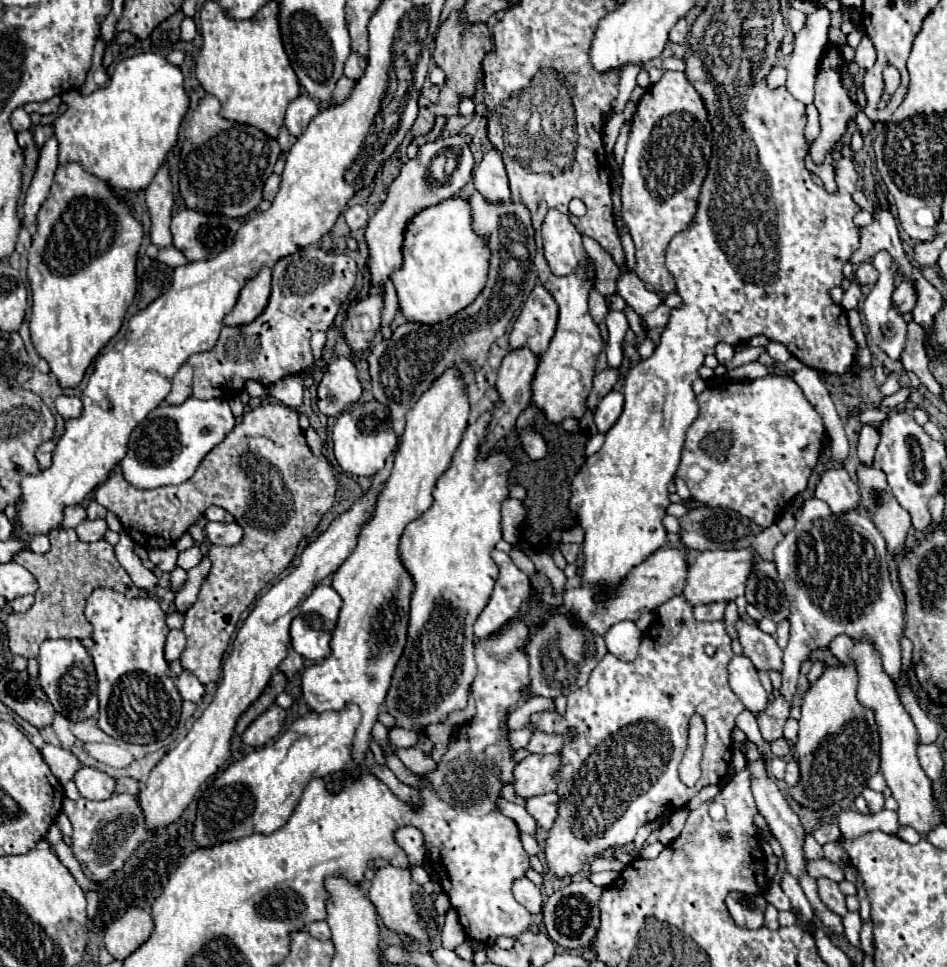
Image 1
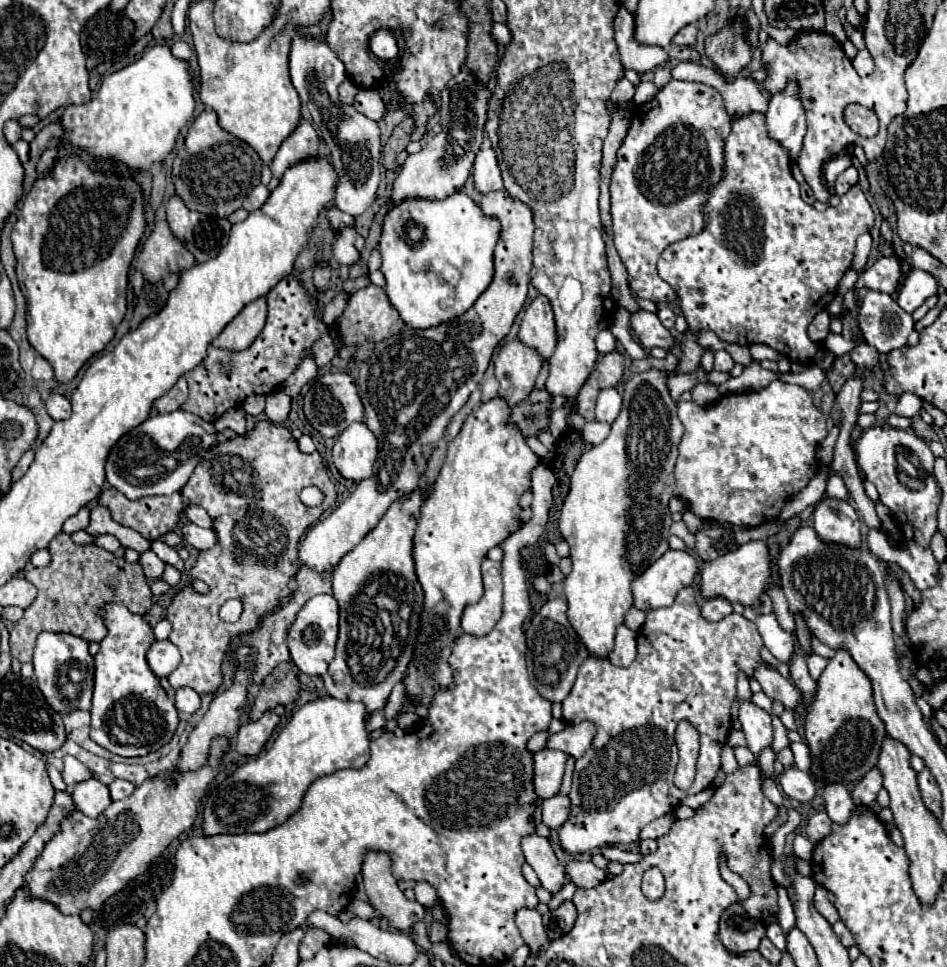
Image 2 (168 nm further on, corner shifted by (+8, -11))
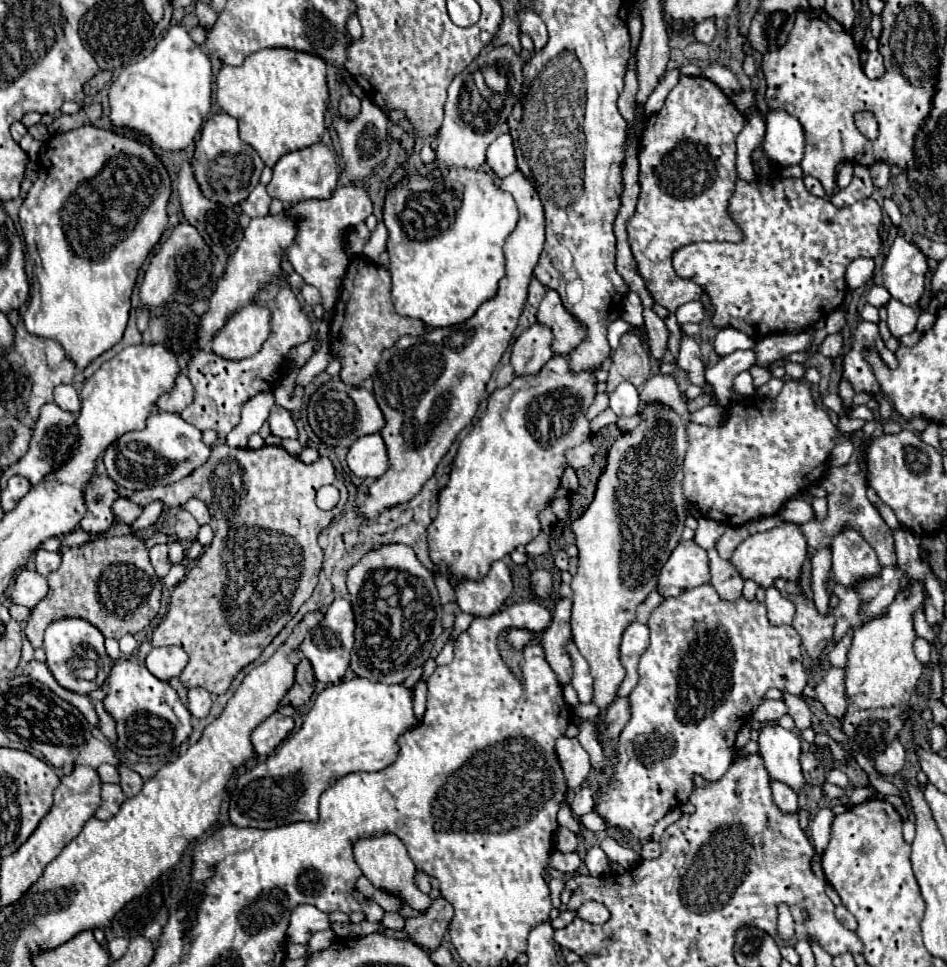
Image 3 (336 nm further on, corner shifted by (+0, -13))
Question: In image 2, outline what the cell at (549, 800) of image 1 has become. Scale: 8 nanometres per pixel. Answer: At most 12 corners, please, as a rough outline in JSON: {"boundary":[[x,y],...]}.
{"boundary":[[554,795],[542,801],[542,823],[556,831],[570,799]]}

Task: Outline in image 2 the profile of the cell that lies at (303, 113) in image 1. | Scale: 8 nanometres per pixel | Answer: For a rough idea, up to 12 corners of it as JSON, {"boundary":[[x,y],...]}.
{"boundary":[[300,119],[282,141],[272,175],[282,177],[292,163],[318,155],[320,137]]}

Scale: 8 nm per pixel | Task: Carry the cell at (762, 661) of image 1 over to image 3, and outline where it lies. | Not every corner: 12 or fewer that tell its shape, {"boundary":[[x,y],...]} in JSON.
{"boundary":[[786,695],[788,715],[800,731],[812,723],[804,697]]}

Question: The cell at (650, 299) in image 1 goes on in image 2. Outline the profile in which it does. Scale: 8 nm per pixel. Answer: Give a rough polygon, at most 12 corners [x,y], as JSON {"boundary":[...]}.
{"boundary":[[630,313],[630,329],[644,349],[668,349],[674,337],[656,313]]}

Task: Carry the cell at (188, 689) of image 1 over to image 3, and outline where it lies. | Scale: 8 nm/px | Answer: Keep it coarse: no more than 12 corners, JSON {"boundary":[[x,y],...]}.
{"boundary":[[206,689],[188,691],[188,709],[204,719],[212,707],[212,693]]}

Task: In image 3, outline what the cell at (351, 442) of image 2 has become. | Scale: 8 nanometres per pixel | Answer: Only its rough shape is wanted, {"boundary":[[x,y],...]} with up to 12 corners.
{"boundary":[[378,433],[360,437],[346,463],[356,477],[378,479],[390,465]]}

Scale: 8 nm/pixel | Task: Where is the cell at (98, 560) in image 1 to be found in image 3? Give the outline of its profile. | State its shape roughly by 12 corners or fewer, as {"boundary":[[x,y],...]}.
{"boundary":[[136,533],[64,547],[24,629],[42,647],[78,615],[104,637],[142,631],[162,581]]}

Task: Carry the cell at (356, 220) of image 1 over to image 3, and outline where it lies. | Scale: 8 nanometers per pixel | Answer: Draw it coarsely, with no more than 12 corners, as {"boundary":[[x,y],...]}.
{"boundary":[[366,185],[288,207],[296,239],[284,255],[334,309],[364,223]]}

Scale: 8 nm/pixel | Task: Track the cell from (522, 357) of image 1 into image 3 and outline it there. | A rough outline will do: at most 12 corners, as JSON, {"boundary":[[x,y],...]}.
{"boundary":[[534,323],[512,345],[516,375],[536,375],[552,357],[552,331]]}

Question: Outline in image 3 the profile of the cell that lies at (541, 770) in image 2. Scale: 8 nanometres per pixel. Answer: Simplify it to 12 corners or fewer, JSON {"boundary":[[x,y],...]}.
{"boundary":[[560,737],[556,751],[568,789],[590,773],[590,757],[578,739]]}

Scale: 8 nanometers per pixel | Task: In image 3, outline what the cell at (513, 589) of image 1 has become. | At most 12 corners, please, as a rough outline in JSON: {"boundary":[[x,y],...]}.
{"boundary":[[494,561],[482,581],[458,581],[464,613],[494,615],[510,597],[512,577]]}

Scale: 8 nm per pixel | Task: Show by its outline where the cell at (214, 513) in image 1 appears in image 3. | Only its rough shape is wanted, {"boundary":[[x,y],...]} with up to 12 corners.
{"boundary":[[188,499],[184,507],[200,525],[210,521],[208,507],[200,499]]}

